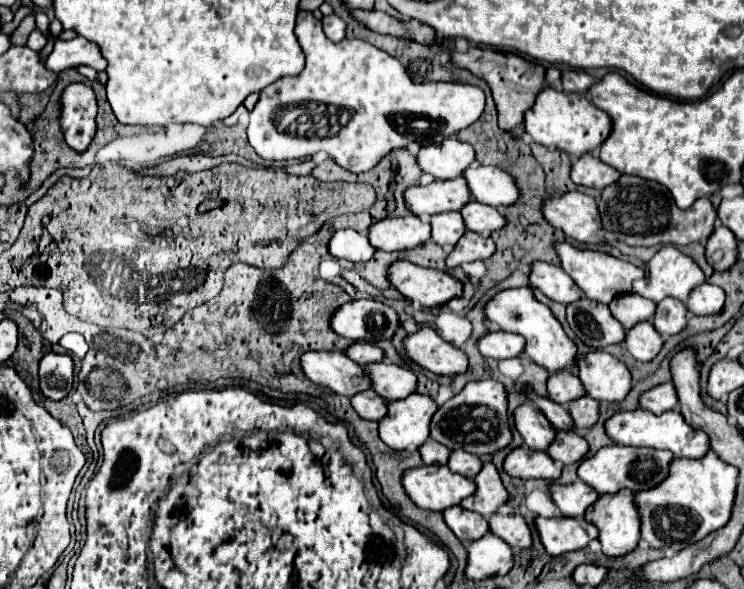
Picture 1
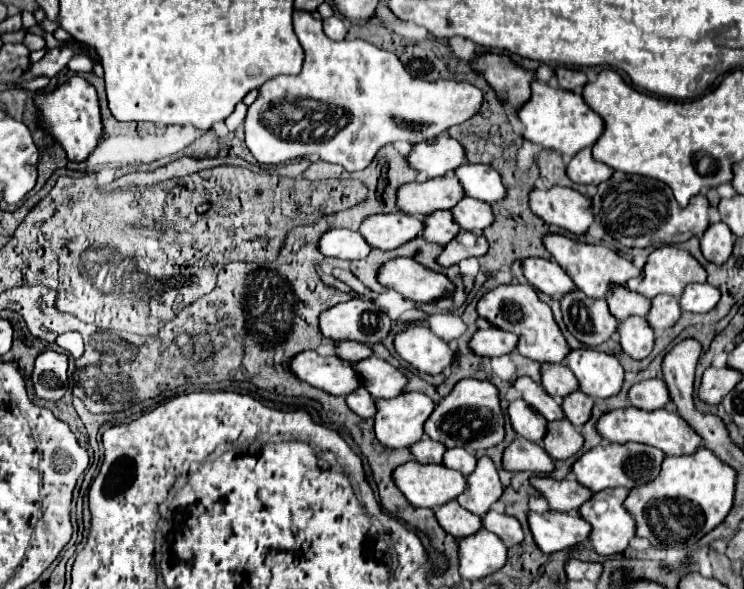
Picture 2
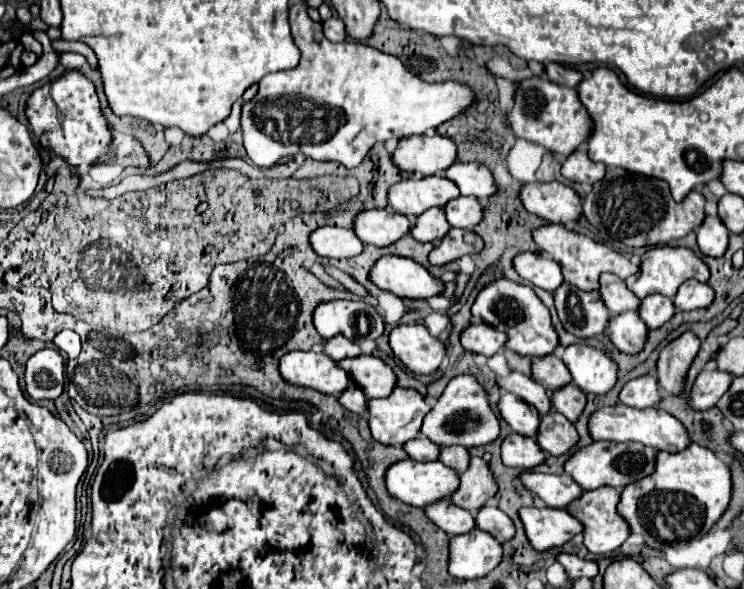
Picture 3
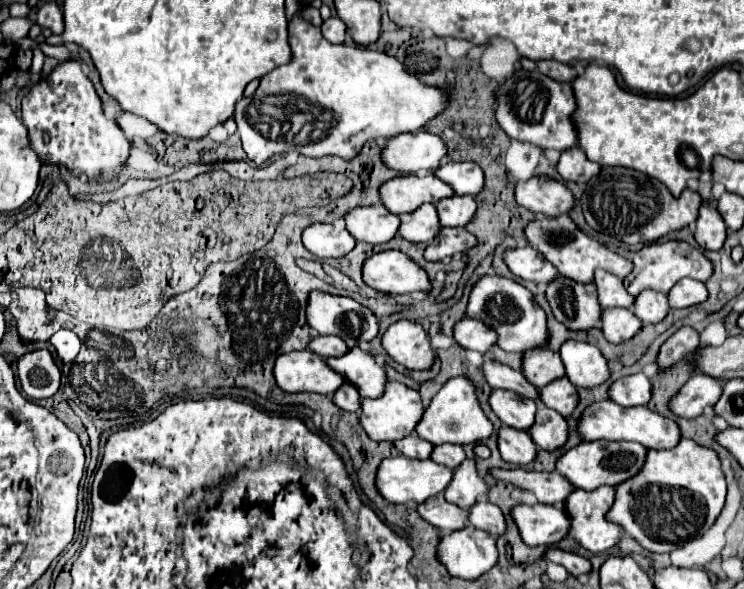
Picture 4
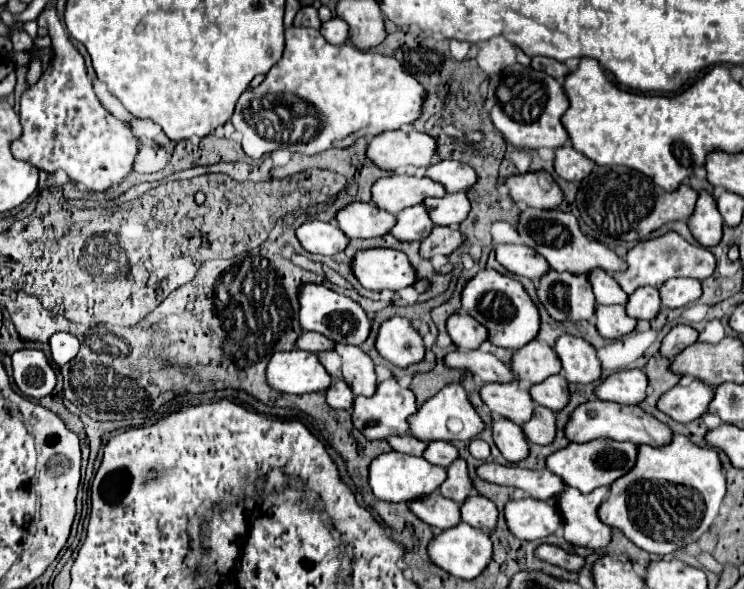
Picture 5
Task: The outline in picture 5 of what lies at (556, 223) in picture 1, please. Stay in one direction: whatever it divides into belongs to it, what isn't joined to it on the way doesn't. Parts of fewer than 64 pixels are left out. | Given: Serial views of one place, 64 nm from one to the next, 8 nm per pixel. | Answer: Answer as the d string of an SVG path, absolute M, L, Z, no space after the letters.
M528 172L524 176L510 176L506 180L506 186L510 188L512 200L528 208L552 210L560 208L560 204L564 202L562 188L548 172Z

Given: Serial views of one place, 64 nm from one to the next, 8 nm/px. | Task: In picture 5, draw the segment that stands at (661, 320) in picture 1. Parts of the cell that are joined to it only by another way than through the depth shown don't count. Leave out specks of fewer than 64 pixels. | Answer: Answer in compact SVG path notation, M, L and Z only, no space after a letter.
M644 286L644 288L638 288L628 304L626 304L626 312L636 318L636 320L652 320L658 316L662 308L662 300L660 300L660 294L656 288L652 286Z

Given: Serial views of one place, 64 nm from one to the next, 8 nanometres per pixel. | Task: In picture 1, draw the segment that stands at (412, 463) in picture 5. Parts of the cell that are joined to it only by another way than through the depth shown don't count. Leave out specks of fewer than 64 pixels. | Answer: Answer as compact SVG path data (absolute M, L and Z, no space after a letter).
M420 466L412 468L402 478L406 494L418 508L444 512L458 506L464 498L476 492L474 480L468 480L448 466Z

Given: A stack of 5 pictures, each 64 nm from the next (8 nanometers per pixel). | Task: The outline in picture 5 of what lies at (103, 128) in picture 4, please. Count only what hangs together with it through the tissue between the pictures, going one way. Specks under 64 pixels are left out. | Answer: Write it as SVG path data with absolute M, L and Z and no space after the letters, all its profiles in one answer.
M44 8L36 22L38 26L44 26L52 38L54 60L40 80L22 94L20 124L24 132L20 140L12 144L12 154L46 172L64 170L76 184L92 192L108 190L122 182L132 170L132 162L138 154L138 140L132 130L108 114L96 98L86 74L84 58L72 46L56 8Z

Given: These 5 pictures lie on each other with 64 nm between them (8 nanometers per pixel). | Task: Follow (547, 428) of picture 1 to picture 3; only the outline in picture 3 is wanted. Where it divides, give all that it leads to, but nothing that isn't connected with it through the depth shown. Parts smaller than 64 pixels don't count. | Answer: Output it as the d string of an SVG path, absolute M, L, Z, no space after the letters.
M502 394L498 408L504 420L510 424L512 432L536 438L540 426L540 414L530 404L524 404L524 400L520 400L514 394Z

